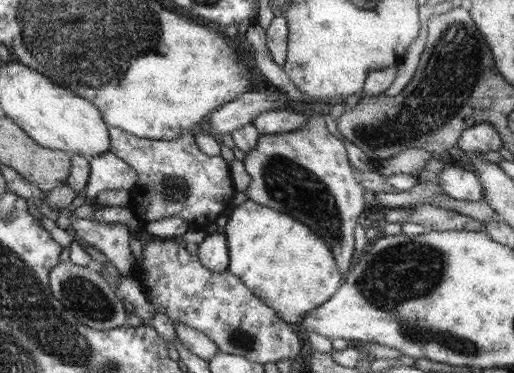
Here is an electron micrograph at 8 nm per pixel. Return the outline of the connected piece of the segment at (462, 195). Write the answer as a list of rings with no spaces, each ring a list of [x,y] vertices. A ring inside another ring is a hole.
[[[445,164],[440,171],[436,183],[449,197],[469,201],[483,199],[484,187],[474,171],[456,164]]]

